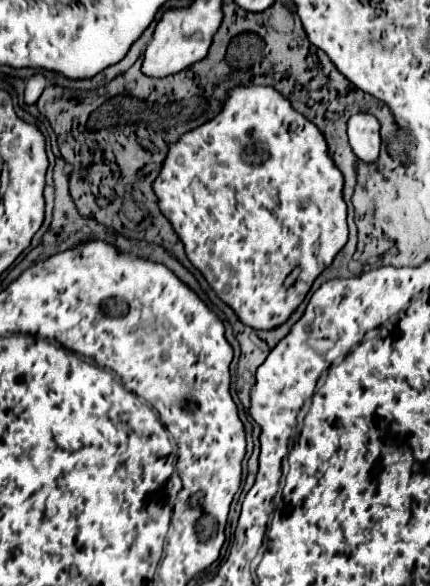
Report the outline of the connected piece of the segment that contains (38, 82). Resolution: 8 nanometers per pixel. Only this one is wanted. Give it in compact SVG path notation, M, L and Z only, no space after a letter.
M33 74L29 80L27 80L27 86L25 86L25 102L27 104L35 104L43 92L43 88L47 86L47 80L43 74Z

